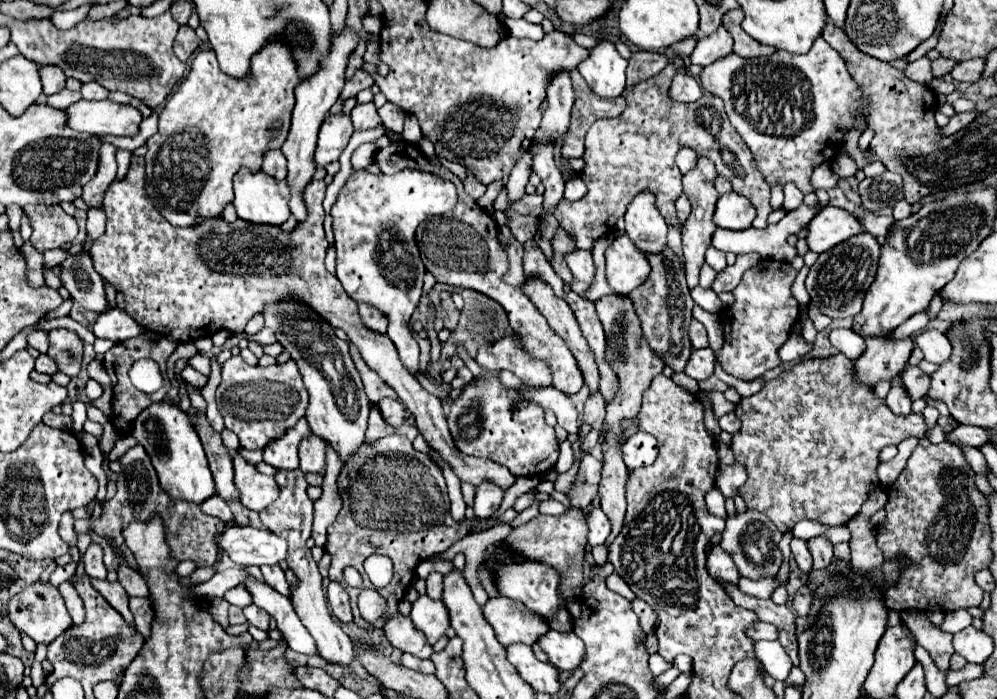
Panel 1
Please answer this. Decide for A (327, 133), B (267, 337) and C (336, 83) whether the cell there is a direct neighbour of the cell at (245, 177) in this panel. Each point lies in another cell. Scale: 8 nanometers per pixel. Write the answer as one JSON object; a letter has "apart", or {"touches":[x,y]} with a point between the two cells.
{"A":"apart","B":"apart","C":{"touches":[287,197]}}

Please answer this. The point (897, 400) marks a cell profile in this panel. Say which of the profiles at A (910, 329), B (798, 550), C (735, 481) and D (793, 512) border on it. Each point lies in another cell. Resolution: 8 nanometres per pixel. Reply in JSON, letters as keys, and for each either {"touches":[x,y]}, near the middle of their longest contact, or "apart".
{"A":"apart","B":"apart","C":"apart","D":{"touches":[894,412]}}

